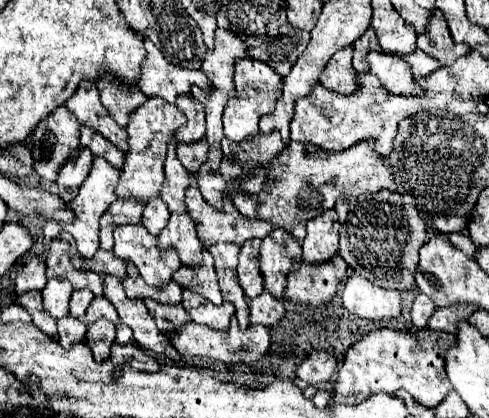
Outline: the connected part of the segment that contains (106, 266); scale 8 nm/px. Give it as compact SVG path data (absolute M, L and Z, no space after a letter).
M98 250L92 260L72 260L72 264L76 268L80 268L80 270L92 270L92 272L96 272L100 276L112 274L118 280L126 278L126 264L122 260L116 260L116 256L112 252Z

